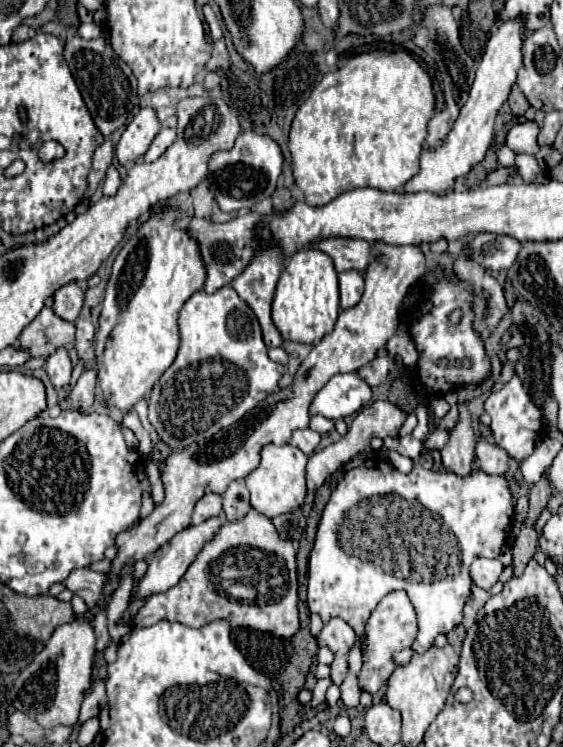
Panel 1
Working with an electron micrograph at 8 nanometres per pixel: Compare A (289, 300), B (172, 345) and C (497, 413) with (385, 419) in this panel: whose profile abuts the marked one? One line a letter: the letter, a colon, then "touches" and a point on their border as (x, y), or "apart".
A: apart
B: apart
C: apart

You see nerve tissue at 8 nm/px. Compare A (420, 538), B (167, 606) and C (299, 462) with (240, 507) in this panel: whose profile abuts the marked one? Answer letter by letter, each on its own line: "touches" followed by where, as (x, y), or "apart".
A: apart
B: touches (239, 519)
C: touches (249, 493)

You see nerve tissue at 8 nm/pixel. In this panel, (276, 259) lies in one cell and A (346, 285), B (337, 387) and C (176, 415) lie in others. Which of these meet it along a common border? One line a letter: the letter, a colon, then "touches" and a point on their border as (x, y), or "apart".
A: apart
B: apart
C: touches (253, 312)

